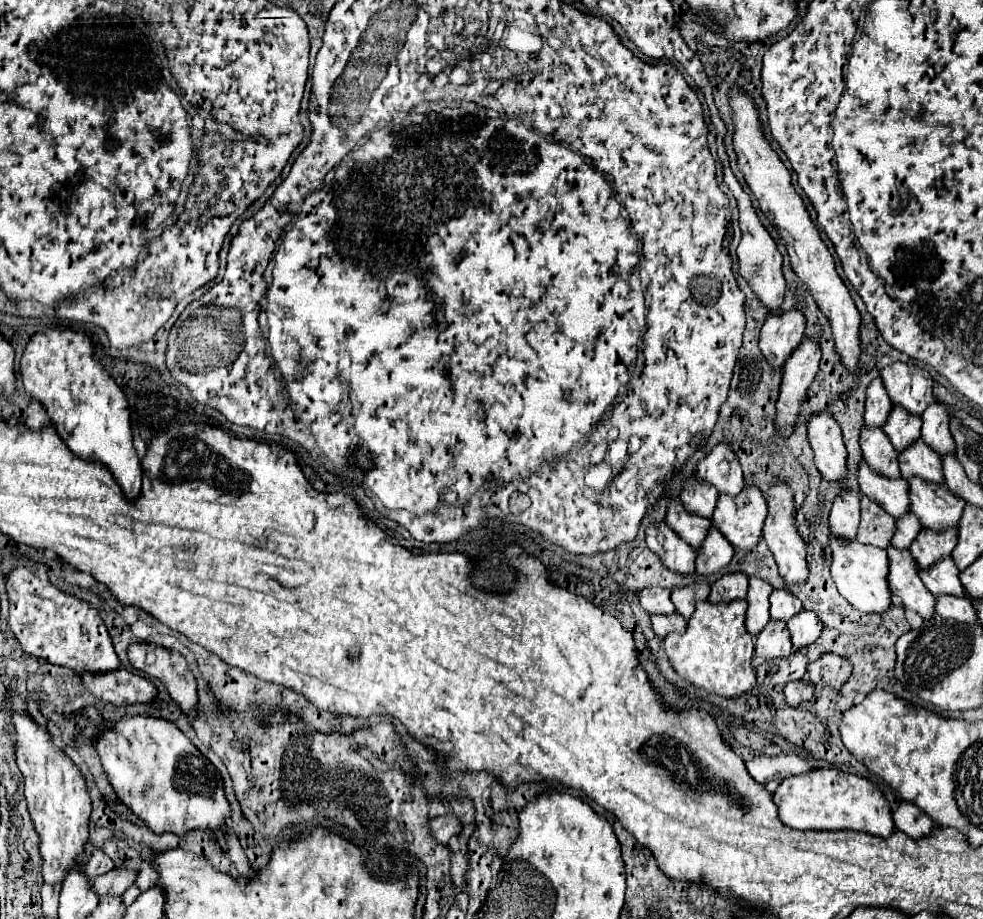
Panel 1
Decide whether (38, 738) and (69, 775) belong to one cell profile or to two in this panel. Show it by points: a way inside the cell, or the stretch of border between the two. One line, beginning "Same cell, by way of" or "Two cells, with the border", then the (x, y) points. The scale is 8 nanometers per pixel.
Same cell, by way of (53, 755)

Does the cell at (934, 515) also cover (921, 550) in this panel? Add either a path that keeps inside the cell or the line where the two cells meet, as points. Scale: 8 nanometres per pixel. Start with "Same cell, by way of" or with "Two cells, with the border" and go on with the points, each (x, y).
Two cells, with the border (923, 526), (933, 530), (944, 530), (950, 527), (955, 527), (956, 529)

